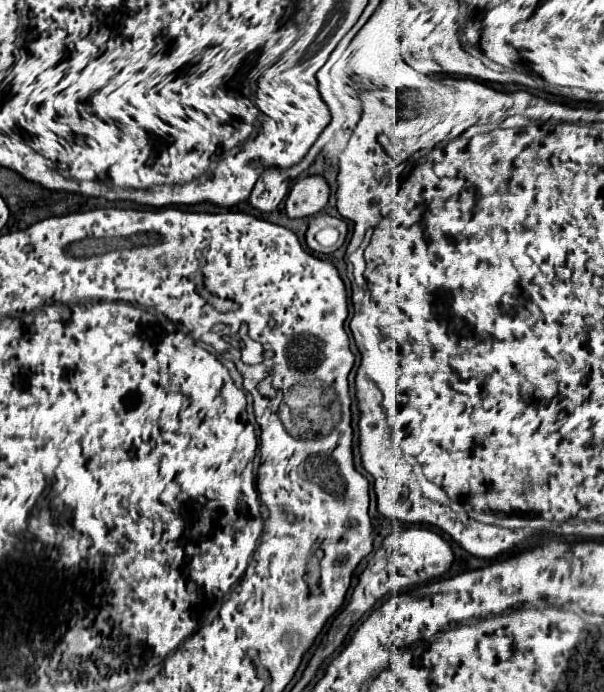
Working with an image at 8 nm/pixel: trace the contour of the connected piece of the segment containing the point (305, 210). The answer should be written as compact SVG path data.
M308 176L294 182L286 198L284 210L288 218L316 216L328 202L330 188L322 176Z

